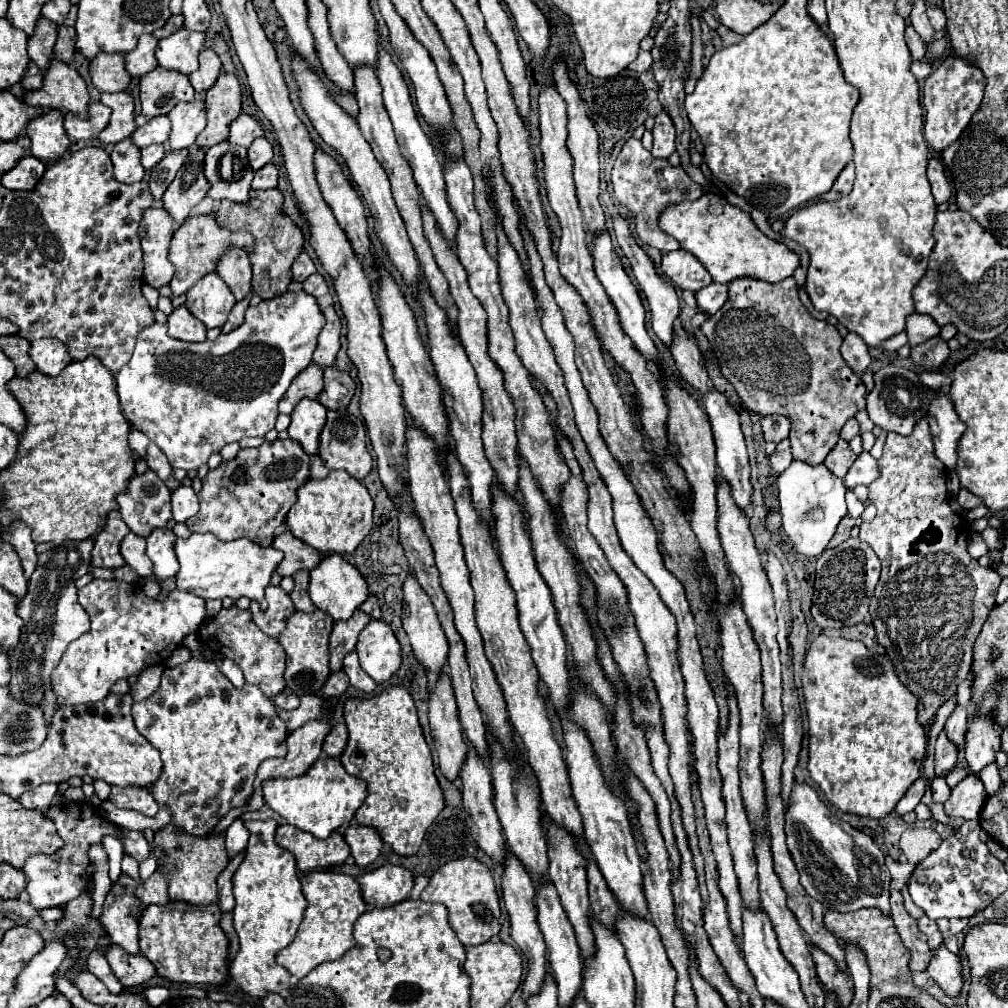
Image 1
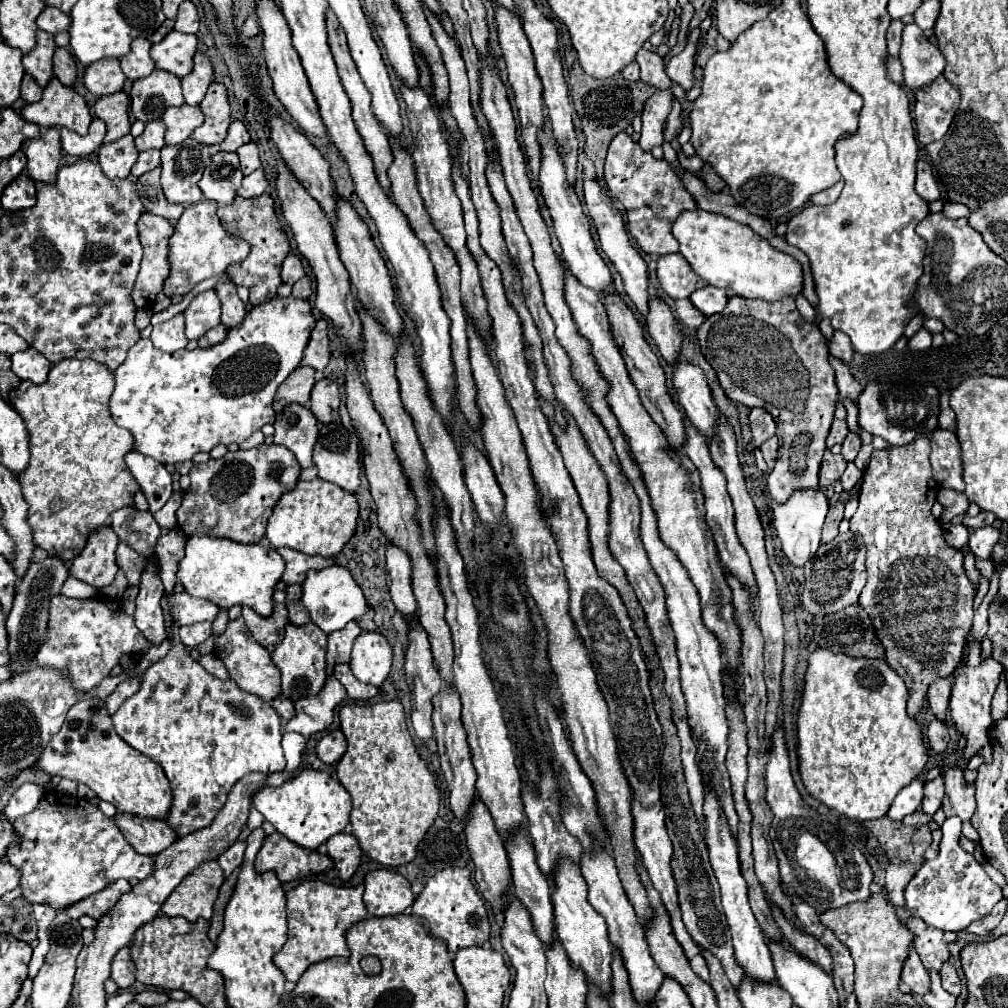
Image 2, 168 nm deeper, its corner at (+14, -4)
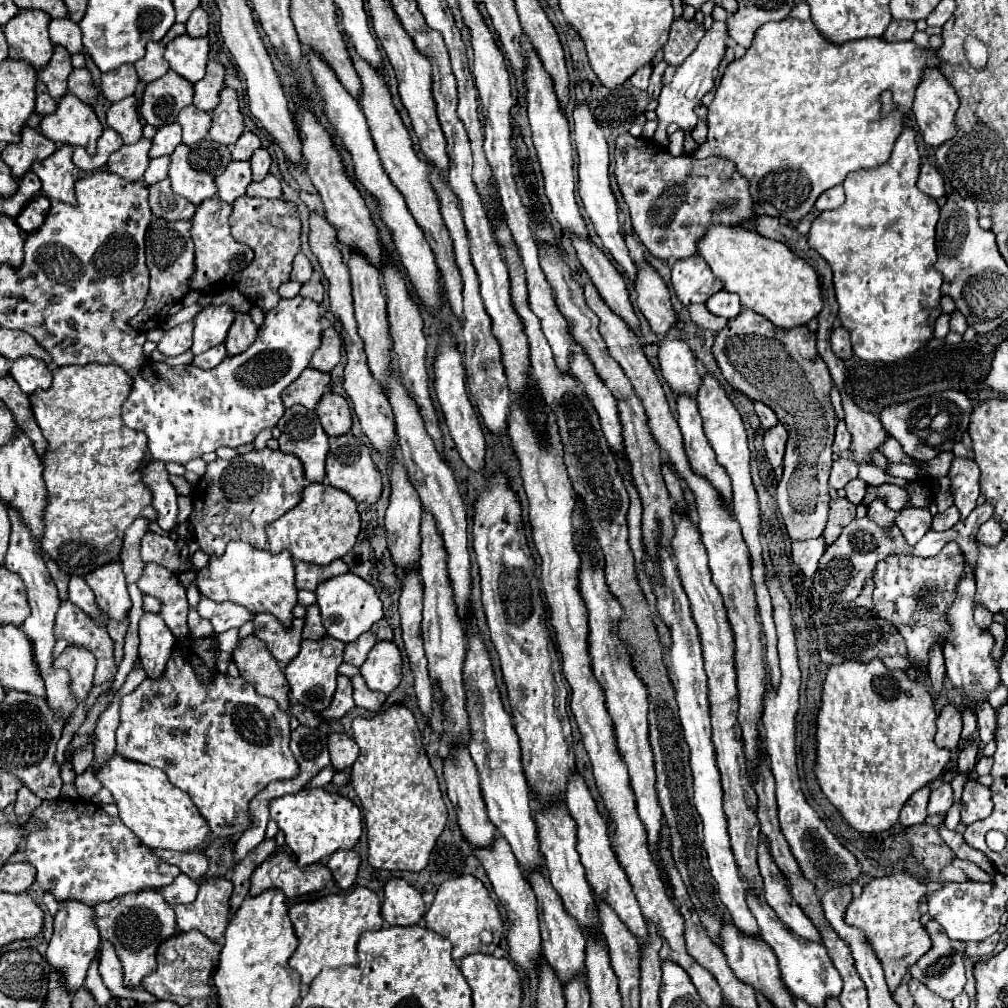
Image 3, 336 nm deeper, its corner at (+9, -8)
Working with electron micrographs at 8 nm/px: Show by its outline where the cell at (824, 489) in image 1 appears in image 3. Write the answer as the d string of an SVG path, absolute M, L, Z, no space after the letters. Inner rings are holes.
M818 537L818 539L810 539L806 543L792 543L792 559L794 563L802 569L802 573L806 577L812 577L818 569L818 561L824 553L824 539Z

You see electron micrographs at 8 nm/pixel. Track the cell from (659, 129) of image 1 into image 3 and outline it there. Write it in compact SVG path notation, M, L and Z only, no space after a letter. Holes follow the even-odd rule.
M714 21L712 27L706 31L706 35L702 37L702 43L698 43L696 51L676 69L676 75L672 79L670 85L662 87L662 93L660 93L660 99L658 99L658 107L656 107L656 115L658 115L658 129L656 129L656 135L652 137L654 143L658 145L664 145L668 147L668 133L666 133L666 127L670 123L676 123L680 131L684 133L690 133L696 123L698 123L698 117L694 115L694 105L700 103L700 99L714 89L714 83L716 83L716 73L718 73L718 65L720 61L724 59L726 55L726 39L728 39L728 31L726 31L726 23L722 21Z

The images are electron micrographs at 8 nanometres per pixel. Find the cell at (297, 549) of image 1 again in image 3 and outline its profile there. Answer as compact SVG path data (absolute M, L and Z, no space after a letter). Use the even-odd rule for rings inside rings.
M336 559L328 565L314 565L314 563L296 563L296 587L316 591L318 583L348 573L348 567L342 559Z

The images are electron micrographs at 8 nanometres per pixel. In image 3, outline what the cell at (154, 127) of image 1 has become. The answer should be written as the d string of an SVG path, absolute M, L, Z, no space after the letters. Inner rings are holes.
M170 123L158 129L156 137L152 139L154 145L150 149L150 157L162 157L162 155L172 155L174 149L182 143L182 127L178 123Z

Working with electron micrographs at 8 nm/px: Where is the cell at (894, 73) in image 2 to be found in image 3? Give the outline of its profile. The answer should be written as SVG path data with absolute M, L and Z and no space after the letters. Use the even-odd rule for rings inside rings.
M800 3L794 7L794 11L784 19L784 21L776 21L776 23L766 23L758 29L758 35L752 43L752 47L746 51L746 55L742 59L732 61L726 71L724 77L720 81L720 87L716 89L716 97L714 103L708 107L708 141L704 145L698 147L698 151L694 151L694 157L710 157L710 155L720 155L726 157L730 161L736 163L738 173L744 175L750 181L750 193L754 197L756 209L762 215L768 217L776 217L776 219L788 219L788 221L800 221L816 203L816 199L830 187L836 187L844 181L844 177L854 171L854 169L872 169L872 167L880 167L886 163L886 159L890 159L892 147L898 139L898 135L902 133L904 125L906 125L906 117L912 109L912 101L914 101L914 91L916 87L922 83L924 75L928 69L940 67L942 59L938 57L938 53L930 47L922 49L918 47L914 41L896 41L890 43L882 37L866 37L866 39L858 39L858 41L848 41L842 45L834 45L830 43L812 23L810 17L810 7L808 3ZM890 91L892 93L892 101L894 101L894 111L888 113L886 117L880 115L882 111L882 93Z

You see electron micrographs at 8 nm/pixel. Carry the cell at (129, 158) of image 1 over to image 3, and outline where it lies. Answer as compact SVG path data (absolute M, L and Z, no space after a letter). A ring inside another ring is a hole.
M142 137L134 145L122 145L114 155L110 155L108 171L128 179L128 181L138 181L142 179L144 171L148 169L150 157L148 151L152 147L152 139Z

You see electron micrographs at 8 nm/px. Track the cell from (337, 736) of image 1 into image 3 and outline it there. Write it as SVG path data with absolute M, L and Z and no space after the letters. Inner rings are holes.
M332 733L328 737L328 749L330 749L330 761L336 771L344 771L354 765L354 761L360 755L360 749L352 737L346 733Z

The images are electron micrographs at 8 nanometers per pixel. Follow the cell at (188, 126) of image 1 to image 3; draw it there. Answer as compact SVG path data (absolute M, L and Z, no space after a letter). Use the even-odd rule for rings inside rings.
M188 105L180 111L178 123L182 125L182 131L184 131L182 143L194 145L194 143L198 143L206 137L208 129L212 125L212 117L210 117L208 111L200 111L194 105Z

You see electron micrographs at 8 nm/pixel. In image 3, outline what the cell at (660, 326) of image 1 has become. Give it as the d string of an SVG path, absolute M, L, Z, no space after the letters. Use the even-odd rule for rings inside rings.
M576 103L574 107L574 143L576 143L576 153L578 153L578 193L582 197L582 205L592 219L592 225L602 239L604 247L610 251L614 261L628 273L628 277L634 281L636 277L636 265L628 255L620 221L618 221L618 205L616 197L612 195L610 181L608 181L608 143L604 139L602 129L596 125L590 109L586 103Z

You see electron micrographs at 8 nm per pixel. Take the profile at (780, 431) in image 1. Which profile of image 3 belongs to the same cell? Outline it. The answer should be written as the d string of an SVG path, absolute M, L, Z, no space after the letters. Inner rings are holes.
M756 401L754 405L756 405L756 413L758 413L760 423L762 423L764 429L770 429L770 427L774 427L774 423L778 423L776 413L774 413L768 405L764 405L764 403L760 403L760 401Z

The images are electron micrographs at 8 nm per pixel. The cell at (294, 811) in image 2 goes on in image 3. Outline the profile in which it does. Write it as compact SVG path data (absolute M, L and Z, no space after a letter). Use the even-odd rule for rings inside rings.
M326 789L298 791L294 795L282 795L270 803L270 817L286 835L286 845L296 855L300 867L318 863L330 857L334 851L350 851L362 835L362 815L360 809L346 797L330 793Z

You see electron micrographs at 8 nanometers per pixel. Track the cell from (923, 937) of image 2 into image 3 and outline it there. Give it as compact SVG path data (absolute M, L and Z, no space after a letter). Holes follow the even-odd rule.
M928 921L926 929L932 937L932 947L908 969L908 973L940 997L954 999L966 985L962 943L950 939L936 921Z

